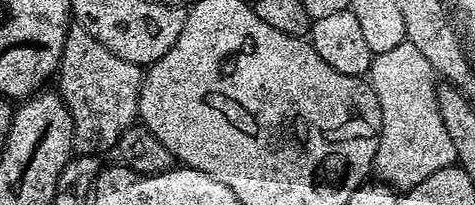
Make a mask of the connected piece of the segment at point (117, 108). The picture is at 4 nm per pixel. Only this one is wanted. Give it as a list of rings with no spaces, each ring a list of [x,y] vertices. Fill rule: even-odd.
[[[69,24],[66,43],[60,56],[60,98],[68,105],[73,121],[72,147],[77,154],[95,154],[115,150],[118,139],[137,120],[140,85],[145,70],[126,59],[118,59],[90,31]]]

